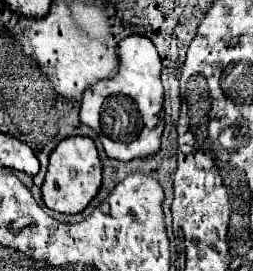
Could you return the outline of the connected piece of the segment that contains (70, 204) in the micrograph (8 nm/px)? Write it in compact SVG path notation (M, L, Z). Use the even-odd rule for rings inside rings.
M86 136L64 138L50 154L48 172L42 186L44 204L50 210L56 210L62 214L80 214L96 198L100 186L102 186L102 162L98 158L94 140Z

